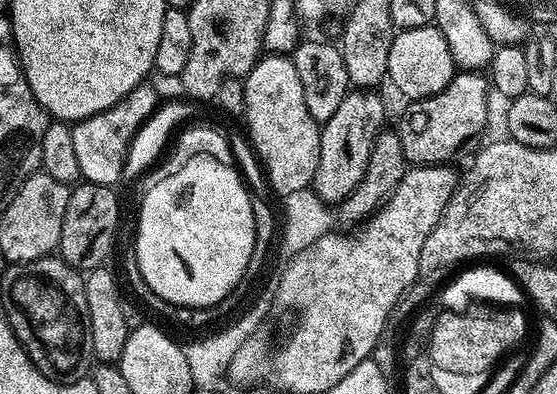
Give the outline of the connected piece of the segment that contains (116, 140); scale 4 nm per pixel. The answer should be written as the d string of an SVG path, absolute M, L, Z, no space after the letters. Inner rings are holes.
M142 82L135 90L131 90L131 94L115 102L115 106L86 120L76 121L72 125L71 138L75 145L75 155L79 161L82 177L91 183L116 185L116 180L120 181L123 177L124 162L136 132L148 122L149 117L158 107L156 90L149 85L149 82Z

